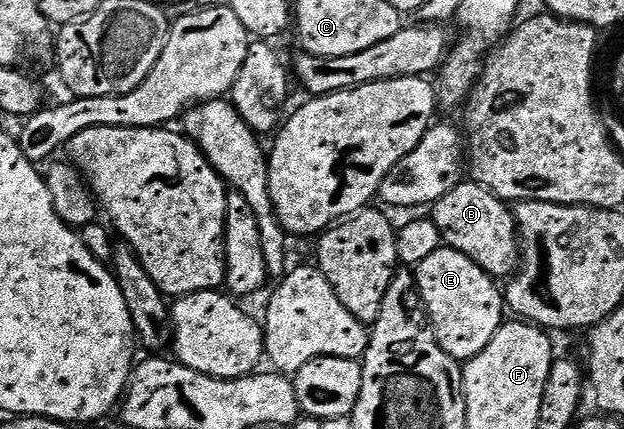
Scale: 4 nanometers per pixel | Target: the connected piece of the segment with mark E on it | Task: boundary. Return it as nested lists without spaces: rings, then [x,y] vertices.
[[[441,246],[430,254],[421,264],[415,266],[414,271],[416,289],[420,291],[424,309],[428,311],[428,319],[432,329],[436,331],[436,343],[442,351],[461,362],[473,360],[478,354],[482,354],[482,350],[490,346],[494,334],[506,320],[506,301],[502,295],[501,285],[496,285],[499,283],[486,270],[482,270],[478,262],[447,246]]]

